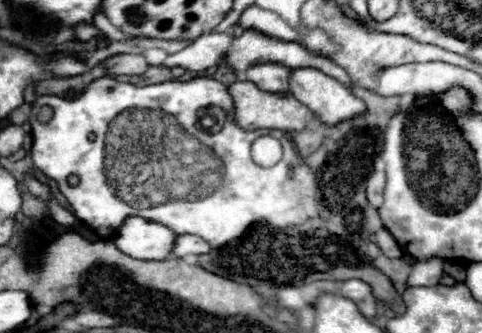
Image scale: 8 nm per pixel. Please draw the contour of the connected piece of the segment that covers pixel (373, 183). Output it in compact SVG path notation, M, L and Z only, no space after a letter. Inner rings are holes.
M374 170L368 178L368 184L366 184L366 196L370 200L370 204L374 208L380 208L382 206L382 192L384 192L384 184L386 184L386 176L382 170Z

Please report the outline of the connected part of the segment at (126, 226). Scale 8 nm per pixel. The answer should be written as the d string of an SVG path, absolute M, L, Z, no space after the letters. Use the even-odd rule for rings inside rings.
M126 218L112 242L116 248L140 260L164 260L172 254L176 234L156 222L144 218Z

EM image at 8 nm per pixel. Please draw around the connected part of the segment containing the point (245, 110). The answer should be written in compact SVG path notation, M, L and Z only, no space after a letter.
M234 82L228 86L228 92L234 100L234 122L240 128L246 130L258 130L258 128L278 128L284 132L302 130L310 122L310 110L300 104L292 94L270 94L258 90L252 82Z

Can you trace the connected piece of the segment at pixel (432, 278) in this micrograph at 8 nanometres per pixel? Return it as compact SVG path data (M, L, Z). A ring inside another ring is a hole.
M440 258L417 261L411 268L407 287L436 286L444 274L442 268L444 268L444 260L440 260Z

